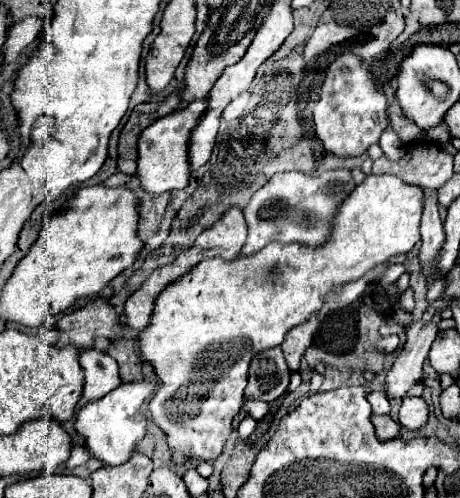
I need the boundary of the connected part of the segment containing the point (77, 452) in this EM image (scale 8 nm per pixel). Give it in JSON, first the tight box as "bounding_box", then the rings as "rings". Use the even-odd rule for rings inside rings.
{"bounding_box":[66,446,92,468],"rings":[[[74,446],[74,448],[72,448],[72,454],[70,454],[68,462],[66,462],[66,466],[68,466],[68,468],[82,466],[82,464],[88,462],[88,458],[92,458],[92,456],[90,456],[90,452],[88,452],[86,446]]]}

